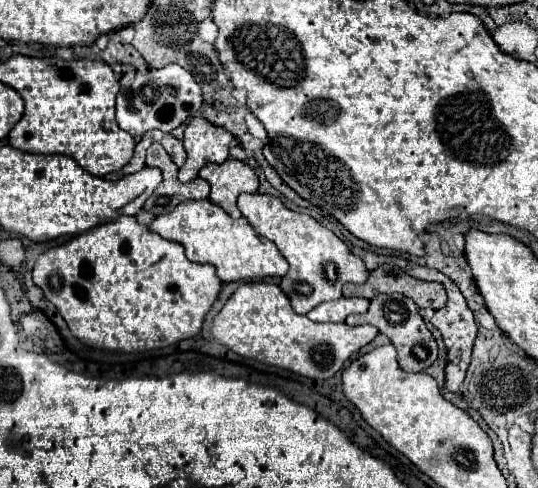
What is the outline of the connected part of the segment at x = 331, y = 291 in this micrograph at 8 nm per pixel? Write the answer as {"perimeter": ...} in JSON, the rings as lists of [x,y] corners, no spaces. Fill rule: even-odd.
{"perimeter":[[[240,194],[238,208],[242,216],[254,226],[254,230],[272,240],[282,256],[288,260],[290,270],[282,278],[280,288],[290,298],[296,314],[308,314],[314,306],[326,300],[338,300],[342,296],[342,286],[346,282],[362,284],[368,278],[364,262],[354,256],[348,246],[320,222],[308,214],[294,212],[282,204],[280,198],[270,194]]]}

